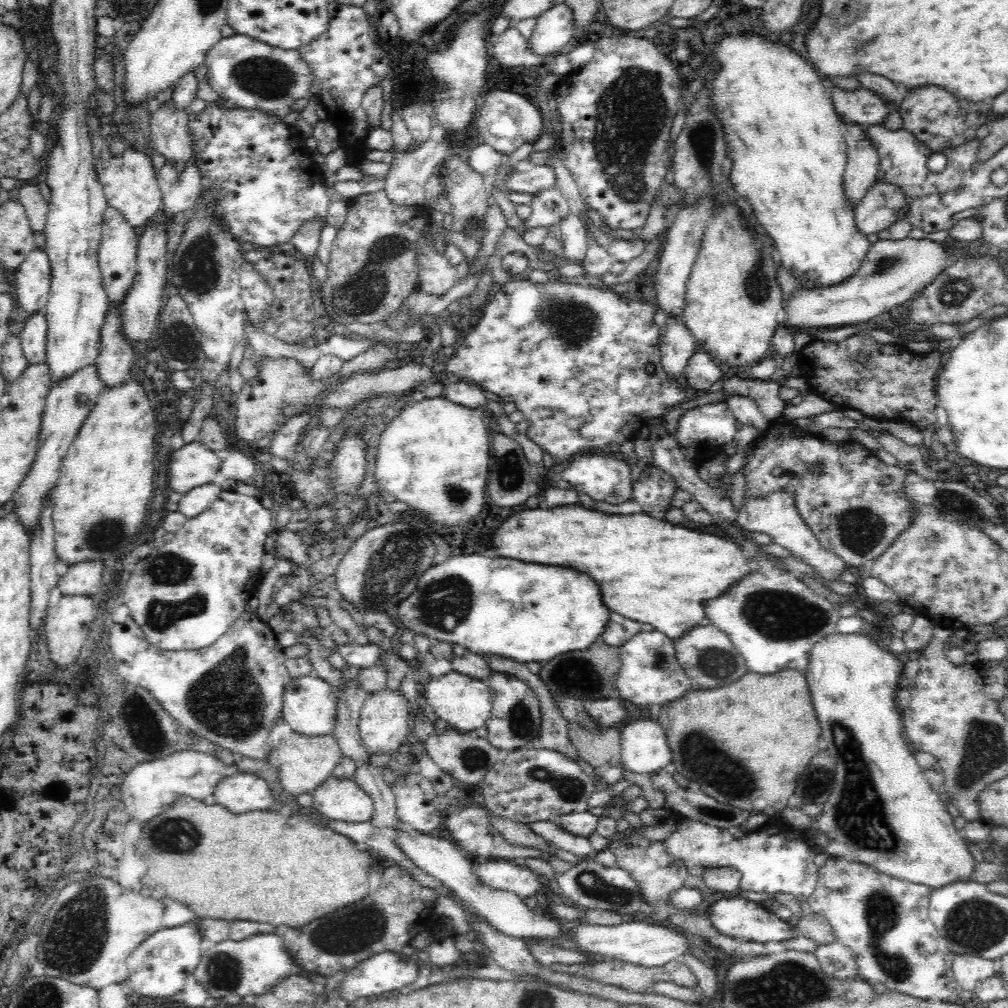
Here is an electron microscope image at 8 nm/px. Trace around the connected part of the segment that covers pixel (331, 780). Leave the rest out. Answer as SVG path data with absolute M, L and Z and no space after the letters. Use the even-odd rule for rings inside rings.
M330 775L324 784L315 788L309 808L314 807L315 814L321 818L328 817L330 821L344 821L348 823L361 823L370 821L374 812L373 800L362 787L358 787L354 779L340 780Z

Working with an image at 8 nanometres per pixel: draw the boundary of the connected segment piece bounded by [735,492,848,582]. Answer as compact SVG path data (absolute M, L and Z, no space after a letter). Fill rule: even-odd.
M789 492L770 494L766 500L745 500L742 512L736 516L735 525L750 532L768 534L772 543L786 549L796 560L810 566L825 581L841 580L844 570L848 567L837 554L822 547L822 542L817 539L797 512L793 495Z

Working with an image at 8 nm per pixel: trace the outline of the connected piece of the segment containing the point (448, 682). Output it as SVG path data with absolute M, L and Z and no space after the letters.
M450 671L445 675L431 679L425 686L425 698L428 710L433 718L440 718L448 724L448 729L456 731L476 730L486 724L490 718L493 693L489 685L468 675Z

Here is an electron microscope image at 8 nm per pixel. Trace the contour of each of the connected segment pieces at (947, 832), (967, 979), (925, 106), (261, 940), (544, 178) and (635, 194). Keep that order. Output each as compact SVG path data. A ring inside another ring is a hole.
M864 629L858 633L832 633L824 638L820 638L818 642L814 642L814 646L808 650L808 662L803 670L804 678L806 679L810 700L818 716L818 723L822 726L822 738L828 744L828 752L838 761L835 771L833 791L829 792L828 802L823 804L821 813L816 817L815 826L829 838L829 843L825 846L830 854L834 854L837 858L842 858L845 861L859 862L867 864L875 868L879 873L887 874L912 882L914 884L925 884L932 888L940 888L944 884L950 884L956 881L968 881L970 874L974 872L975 863L972 855L966 849L964 836L956 830L952 822L952 816L946 811L946 807L938 794L930 787L930 783L924 777L924 771L919 768L913 754L913 750L907 744L907 740L903 736L903 726L901 714L895 699L896 691L900 689L899 680L902 677L903 665L894 657L893 652L874 639L871 632Z
M955 955L952 971L959 994L962 992L962 994L972 994L973 996L978 984L996 975L994 968L993 961L982 957Z
M918 88L908 91L899 108L902 128L910 132L931 153L942 153L946 149L962 146L977 139L976 130L993 119L989 103L958 101L942 88Z
M254 934L246 940L223 940L201 955L200 963L194 970L197 980L212 998L228 996L260 996L270 992L277 984L290 975L302 973L302 967L296 965L282 938L276 934Z
M534 166L527 172L512 172L503 180L503 183L512 192L536 194L544 189L559 189L555 170L551 166Z
M632 36L602 38L602 40L594 42L594 44L594 55L590 59L590 62L571 75L565 76L553 91L557 110L561 118L563 118L559 159L562 161L562 165L570 171L570 175L572 175L572 179L574 179L574 183L576 183L587 206L600 214L606 226L611 229L634 230L635 228L642 228L644 226L651 209L650 204L654 202L654 194L658 192L658 189L663 184L662 180L664 180L666 172L670 171L670 164L668 163L670 128L672 128L674 117L682 110L682 104L680 103L680 78L676 74L677 70L671 64L671 61L666 56L662 56L658 52L658 48L652 42L648 42L646 38L632 38Z

